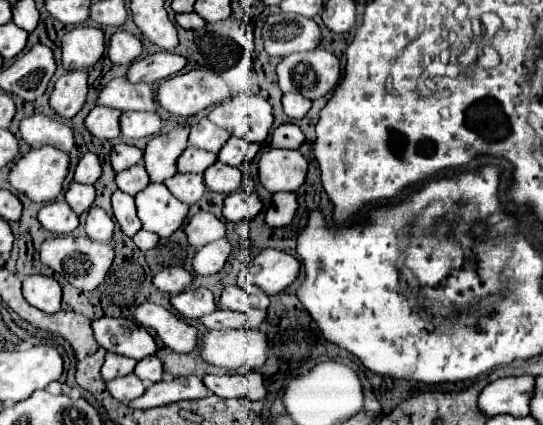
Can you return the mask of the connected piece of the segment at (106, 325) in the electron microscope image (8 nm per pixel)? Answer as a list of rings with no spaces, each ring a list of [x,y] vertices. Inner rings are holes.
[[[100,318],[92,322],[94,340],[108,352],[142,360],[156,352],[154,338],[138,324],[124,324],[124,318]]]

